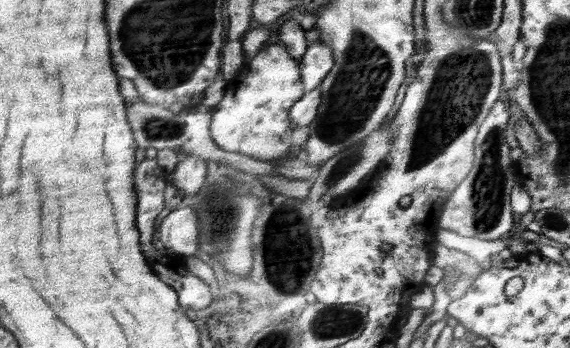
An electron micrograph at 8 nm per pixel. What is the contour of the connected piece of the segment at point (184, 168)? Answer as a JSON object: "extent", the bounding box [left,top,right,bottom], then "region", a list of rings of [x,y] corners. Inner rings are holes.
{"extent":[174,155,207,197],"region":[[[188,155],[176,165],[174,170],[174,185],[176,189],[183,191],[185,197],[196,196],[201,187],[206,184],[207,162],[198,155]]]}

